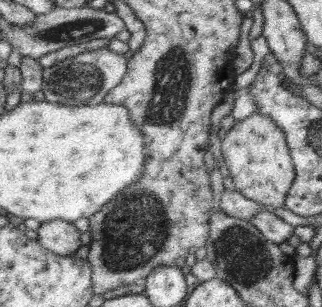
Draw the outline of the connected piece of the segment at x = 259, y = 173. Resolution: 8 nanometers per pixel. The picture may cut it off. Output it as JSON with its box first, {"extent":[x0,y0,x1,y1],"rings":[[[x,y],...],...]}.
{"extent":[221,113,294,208],"rings":[[[251,113],[244,120],[234,122],[221,140],[221,156],[232,180],[232,190],[245,198],[264,206],[281,208],[293,182],[294,171],[291,156],[283,138],[283,132],[267,117]]]}

